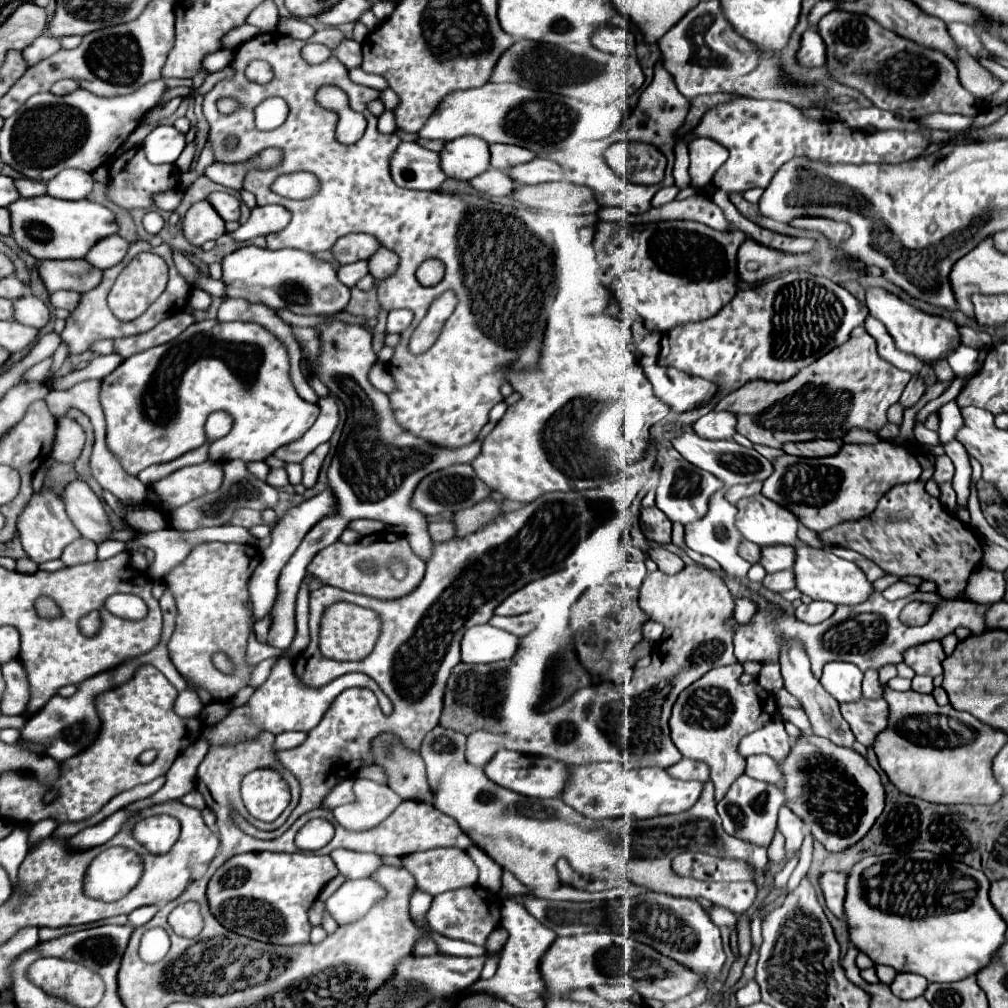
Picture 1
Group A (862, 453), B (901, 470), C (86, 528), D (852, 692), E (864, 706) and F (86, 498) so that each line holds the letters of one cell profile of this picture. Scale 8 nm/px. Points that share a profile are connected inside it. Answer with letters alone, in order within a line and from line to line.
A B
C F
D
E

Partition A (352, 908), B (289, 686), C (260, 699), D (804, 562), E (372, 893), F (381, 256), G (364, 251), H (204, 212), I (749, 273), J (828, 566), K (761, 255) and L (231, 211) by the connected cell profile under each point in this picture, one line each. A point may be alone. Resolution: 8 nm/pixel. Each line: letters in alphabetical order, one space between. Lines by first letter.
A E
B C
D J
F
G
H
I K
L

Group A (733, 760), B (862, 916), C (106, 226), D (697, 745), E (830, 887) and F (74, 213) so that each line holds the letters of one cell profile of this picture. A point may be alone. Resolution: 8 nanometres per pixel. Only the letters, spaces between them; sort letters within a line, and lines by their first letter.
A D
B
C F
E

